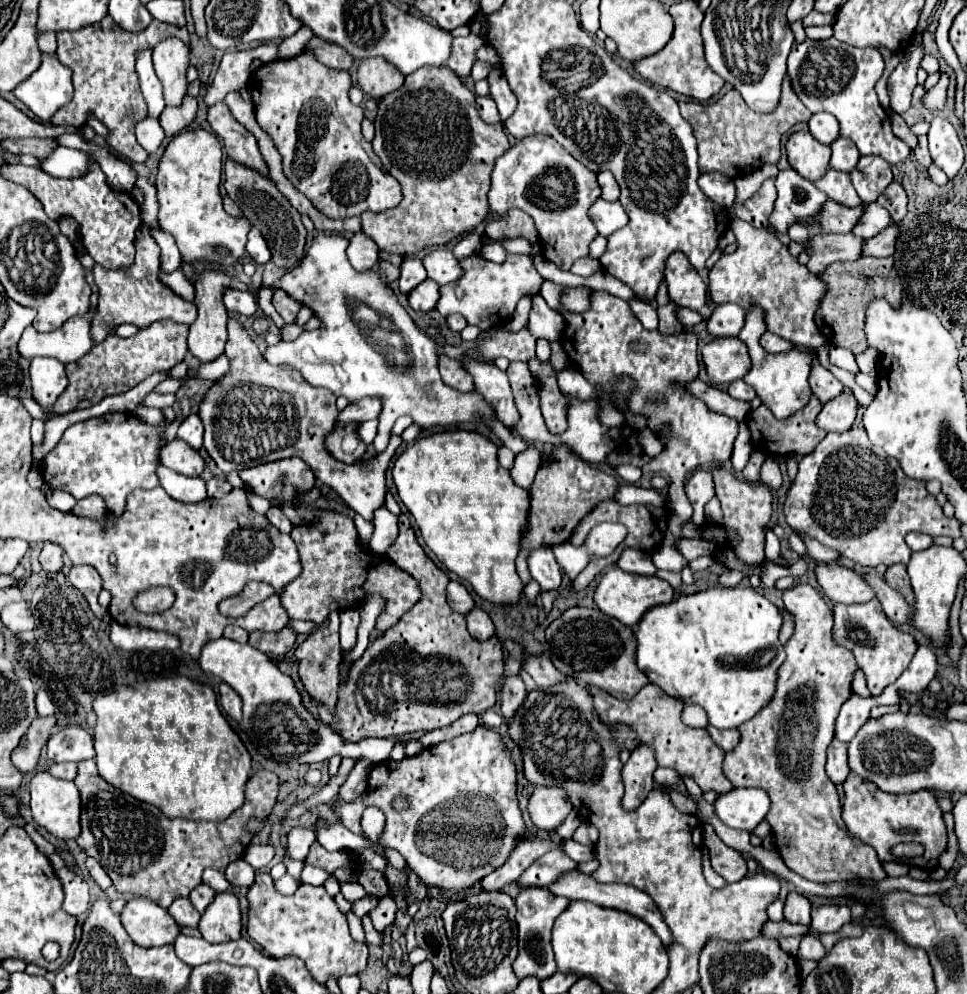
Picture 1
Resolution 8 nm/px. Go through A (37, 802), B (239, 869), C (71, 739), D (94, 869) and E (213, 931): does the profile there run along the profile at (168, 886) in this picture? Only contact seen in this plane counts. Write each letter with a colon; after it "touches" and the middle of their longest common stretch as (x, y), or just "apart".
A: touches (80, 808)
B: touches (231, 861)
C: touches (85, 759)
D: touches (102, 867)
E: apart

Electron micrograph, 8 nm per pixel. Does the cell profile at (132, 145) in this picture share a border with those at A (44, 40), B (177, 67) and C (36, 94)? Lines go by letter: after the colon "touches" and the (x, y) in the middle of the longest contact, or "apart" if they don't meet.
A: touches (56, 43)
B: touches (169, 37)
C: touches (72, 84)

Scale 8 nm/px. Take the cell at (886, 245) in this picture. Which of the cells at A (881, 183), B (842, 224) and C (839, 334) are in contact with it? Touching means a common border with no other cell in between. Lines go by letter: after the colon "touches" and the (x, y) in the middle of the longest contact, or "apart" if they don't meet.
A: apart
B: apart
C: touches (877, 257)

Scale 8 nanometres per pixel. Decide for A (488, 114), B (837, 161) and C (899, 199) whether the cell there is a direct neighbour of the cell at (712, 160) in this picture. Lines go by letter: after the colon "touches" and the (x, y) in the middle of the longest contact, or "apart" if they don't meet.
A: apart
B: apart
C: apart

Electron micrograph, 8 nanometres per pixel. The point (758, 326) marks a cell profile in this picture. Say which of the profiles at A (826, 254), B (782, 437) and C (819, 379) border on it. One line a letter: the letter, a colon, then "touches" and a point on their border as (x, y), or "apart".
A: apart
B: touches (786, 416)
C: touches (809, 374)

